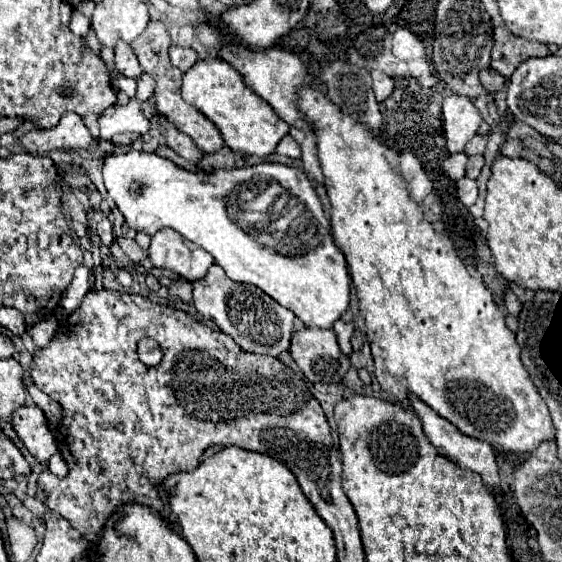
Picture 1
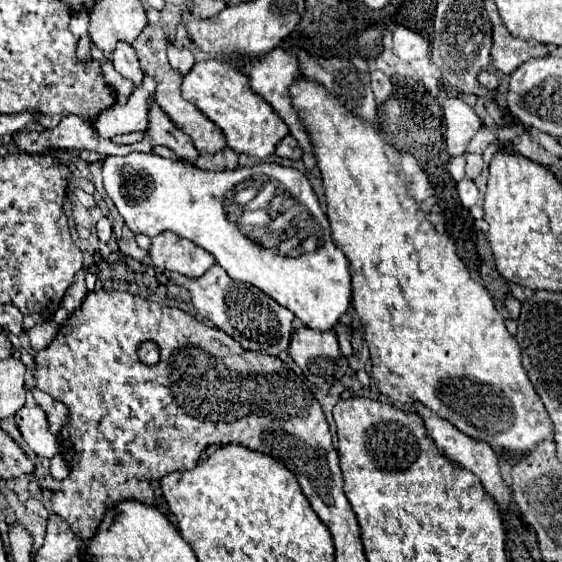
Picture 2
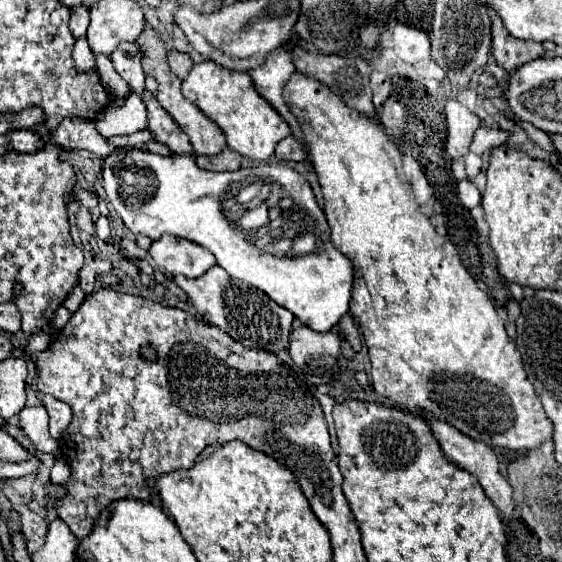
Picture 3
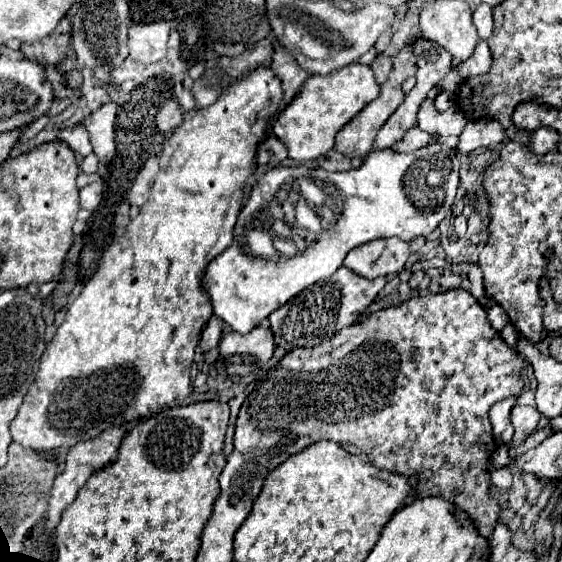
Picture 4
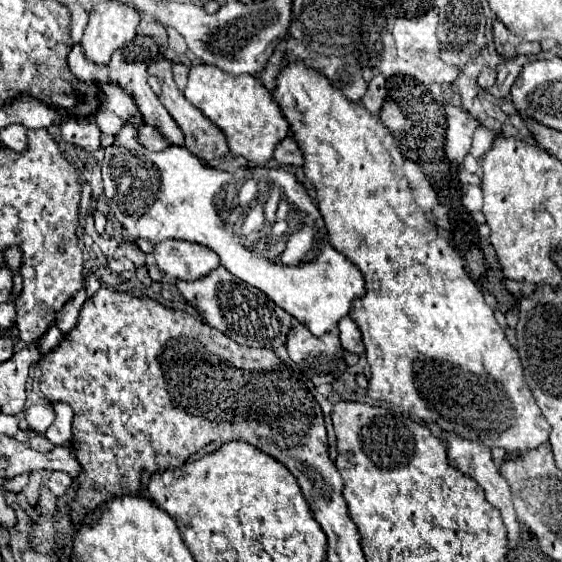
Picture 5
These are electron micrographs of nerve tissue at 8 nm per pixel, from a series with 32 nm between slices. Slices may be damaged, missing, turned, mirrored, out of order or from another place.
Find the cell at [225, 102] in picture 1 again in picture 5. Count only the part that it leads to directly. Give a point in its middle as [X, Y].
[242, 107]

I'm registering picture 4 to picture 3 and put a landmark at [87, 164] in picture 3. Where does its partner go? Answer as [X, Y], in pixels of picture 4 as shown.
[474, 164]

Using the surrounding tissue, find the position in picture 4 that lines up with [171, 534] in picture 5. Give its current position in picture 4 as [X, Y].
[390, 534]

